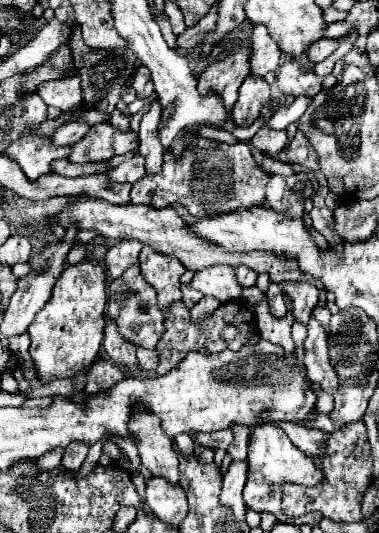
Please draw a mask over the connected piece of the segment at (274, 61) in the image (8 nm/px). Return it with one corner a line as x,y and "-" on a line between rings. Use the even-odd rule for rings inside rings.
264,24
254,26
252,32
252,74
266,76
268,72
274,72
280,66
280,48
270,38
268,28

